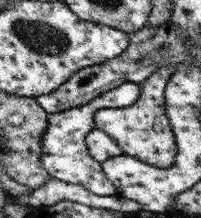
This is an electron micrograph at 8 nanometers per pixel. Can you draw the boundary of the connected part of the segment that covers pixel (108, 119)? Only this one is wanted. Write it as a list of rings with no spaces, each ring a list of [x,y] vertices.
[[[161,65],[140,84],[141,95],[137,103],[124,108],[106,108],[96,113],[96,129],[105,131],[126,155],[156,167],[169,168],[177,154],[177,143],[165,107],[165,87],[175,68]]]

